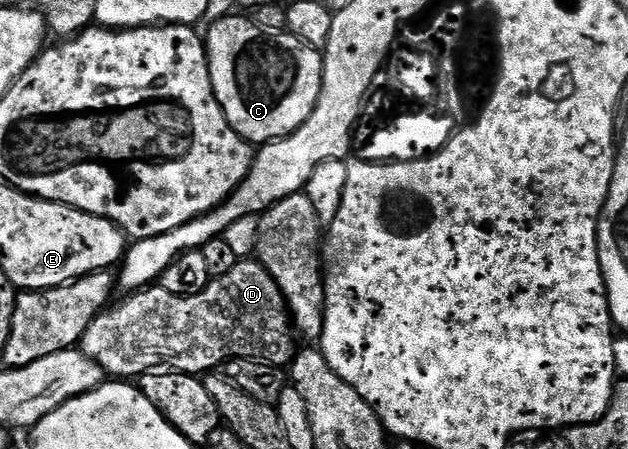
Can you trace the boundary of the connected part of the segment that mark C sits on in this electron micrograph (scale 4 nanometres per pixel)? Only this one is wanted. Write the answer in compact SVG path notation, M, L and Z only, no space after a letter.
M250 17L219 18L205 30L213 92L231 127L247 142L288 138L313 112L321 92L323 56L289 33L261 32Z

